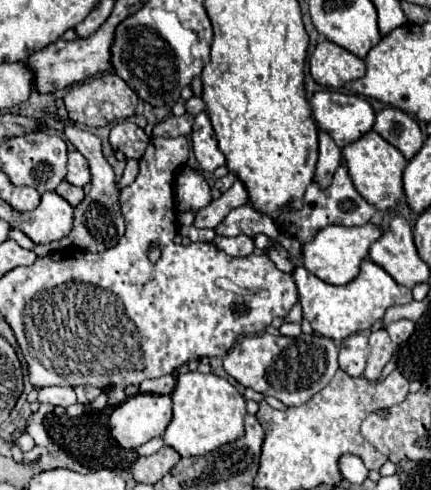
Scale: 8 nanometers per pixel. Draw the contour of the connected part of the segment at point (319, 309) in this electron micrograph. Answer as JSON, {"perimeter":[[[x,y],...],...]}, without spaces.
{"perimeter":[[[365,259],[361,263],[359,275],[347,285],[325,283],[313,273],[309,273],[303,265],[297,265],[293,269],[293,281],[299,291],[299,303],[303,307],[303,317],[311,323],[311,327],[319,335],[329,337],[329,339],[345,339],[353,333],[367,331],[371,329],[371,325],[375,325],[383,317],[387,307],[413,301],[411,289],[395,283],[395,279],[371,259]]]}

